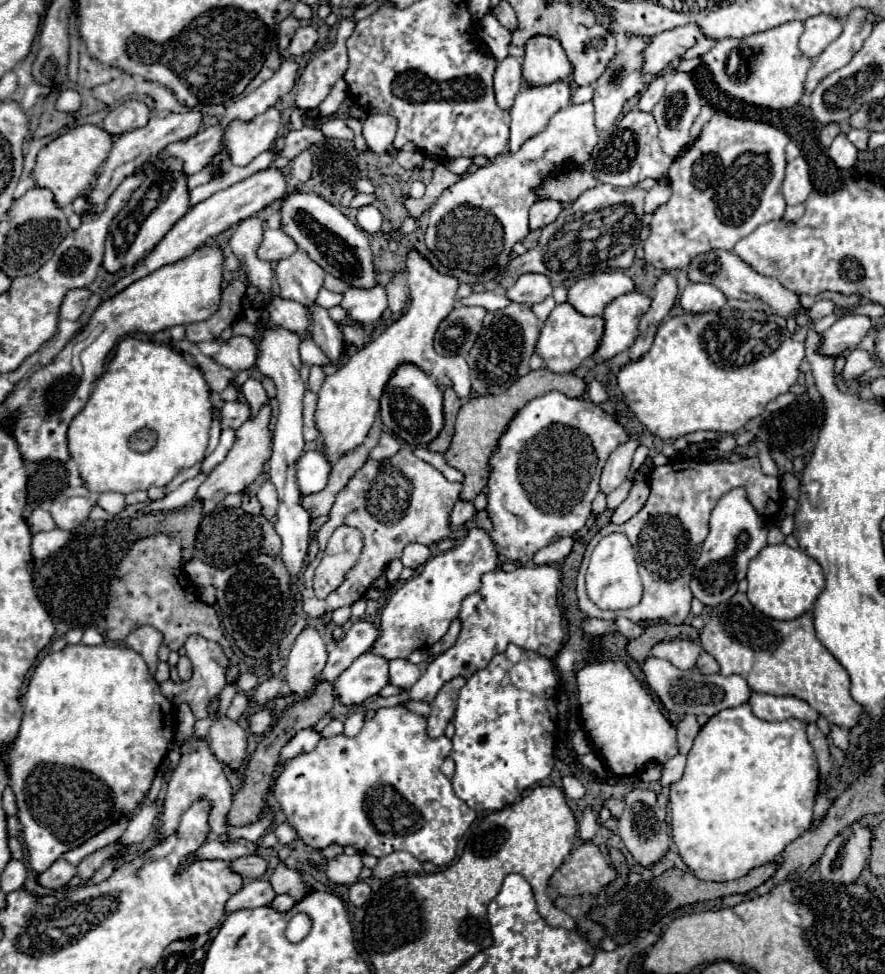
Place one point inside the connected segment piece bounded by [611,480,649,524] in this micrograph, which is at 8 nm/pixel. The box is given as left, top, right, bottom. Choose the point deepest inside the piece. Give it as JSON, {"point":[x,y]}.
{"point":[637,497]}

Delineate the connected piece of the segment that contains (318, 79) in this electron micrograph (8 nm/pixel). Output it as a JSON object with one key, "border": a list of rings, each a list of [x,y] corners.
{"border":[[[347,16],[339,22],[341,32],[337,36],[335,46],[317,52],[307,68],[301,72],[297,80],[297,94],[295,94],[295,106],[299,110],[309,110],[319,106],[319,102],[325,100],[333,84],[345,74],[347,70],[347,48],[345,42],[351,36],[355,28],[353,16]]]}

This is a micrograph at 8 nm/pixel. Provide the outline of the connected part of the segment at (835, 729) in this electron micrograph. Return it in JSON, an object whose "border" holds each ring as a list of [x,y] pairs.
{"border":[[[831,726],[831,738],[833,738],[833,744],[839,748],[839,750],[847,750],[849,746],[849,740],[847,740],[847,730],[845,728],[839,728],[839,726]]]}

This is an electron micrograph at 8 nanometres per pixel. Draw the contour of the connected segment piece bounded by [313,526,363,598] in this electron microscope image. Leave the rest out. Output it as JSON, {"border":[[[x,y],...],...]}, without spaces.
{"border":[[[341,526],[329,538],[323,560],[315,570],[315,594],[329,596],[343,584],[347,572],[357,564],[363,550],[363,534],[357,528]]]}

